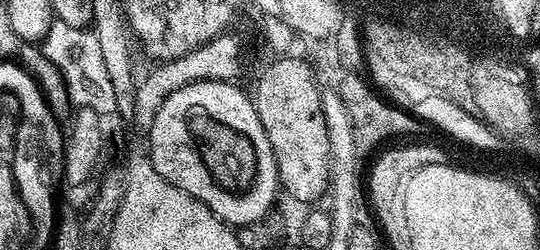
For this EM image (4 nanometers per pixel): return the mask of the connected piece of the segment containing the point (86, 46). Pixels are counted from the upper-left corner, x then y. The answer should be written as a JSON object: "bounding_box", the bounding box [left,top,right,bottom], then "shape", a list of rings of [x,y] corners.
{"bounding_box":[40,20,117,118],"shape":[[[54,20],[40,47],[46,58],[60,70],[71,105],[75,109],[91,108],[102,118],[117,113],[114,88],[106,69],[102,49],[91,29],[73,28],[70,24]]]}

